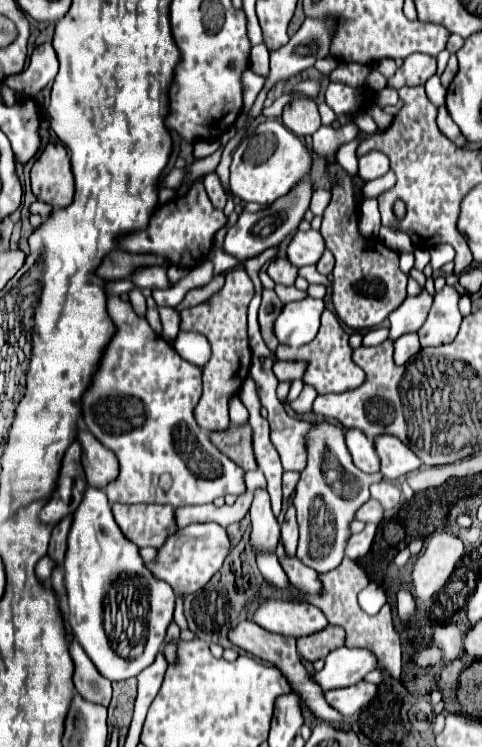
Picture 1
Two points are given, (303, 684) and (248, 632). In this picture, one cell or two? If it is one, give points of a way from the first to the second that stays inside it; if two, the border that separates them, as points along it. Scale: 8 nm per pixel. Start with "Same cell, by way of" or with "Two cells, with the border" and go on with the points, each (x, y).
Same cell, by way of (276, 659)

